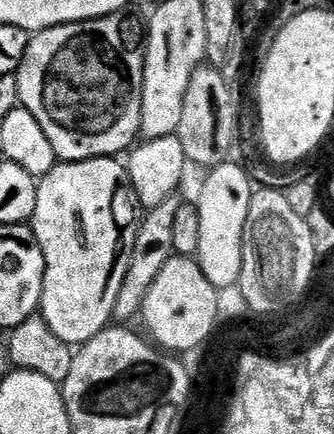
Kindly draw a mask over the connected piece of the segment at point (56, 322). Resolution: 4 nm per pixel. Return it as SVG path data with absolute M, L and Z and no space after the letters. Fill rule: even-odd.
M119 157L91 158L81 162L60 162L38 182L38 204L34 204L32 231L42 248L46 272L39 313L54 328L58 340L79 348L108 329L122 292L122 280L130 268L130 256L140 227L142 207L132 187L128 167Z

